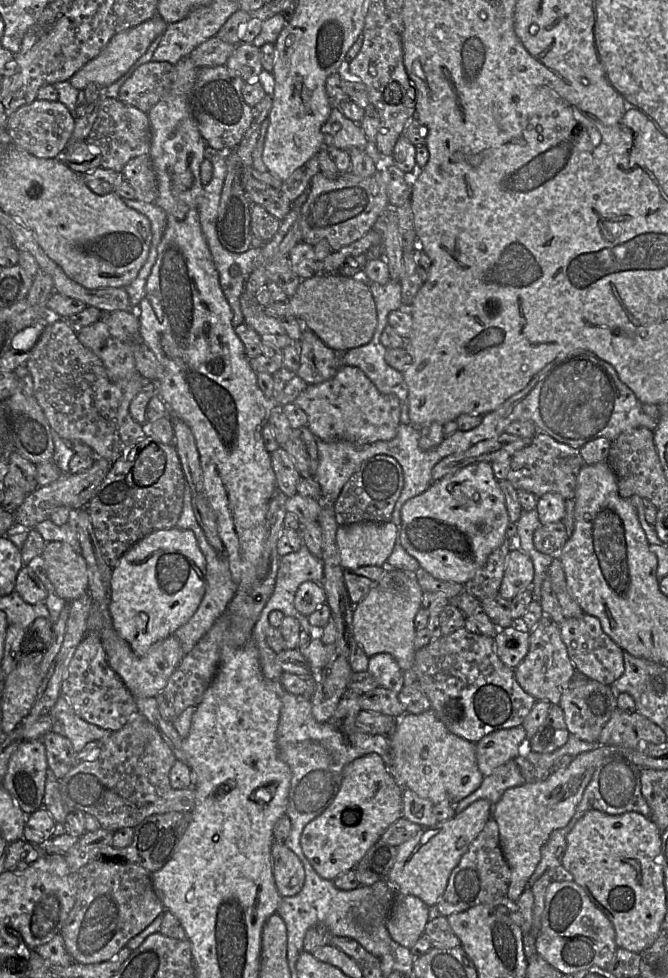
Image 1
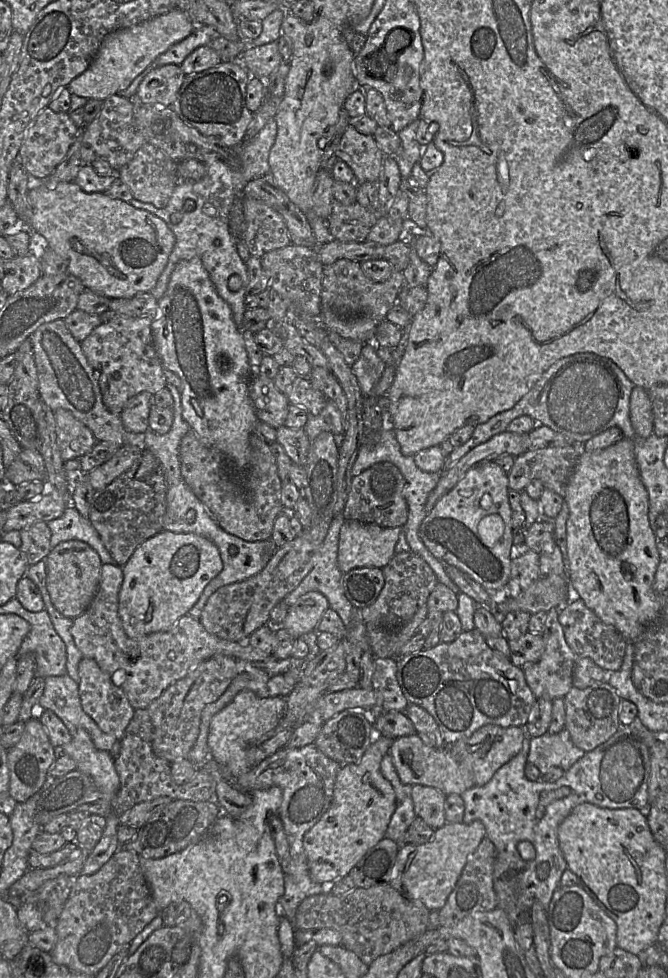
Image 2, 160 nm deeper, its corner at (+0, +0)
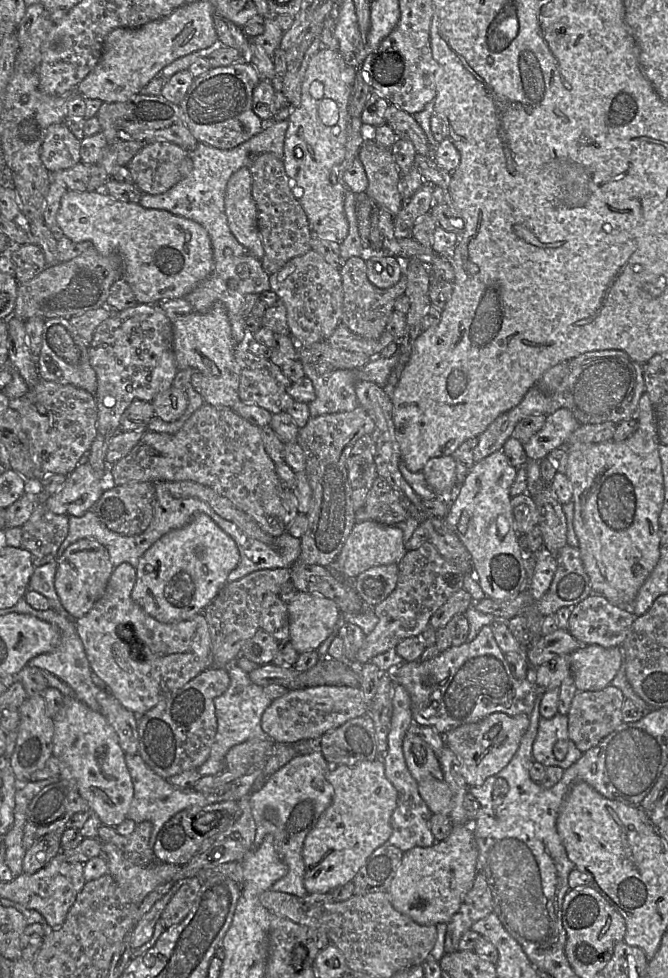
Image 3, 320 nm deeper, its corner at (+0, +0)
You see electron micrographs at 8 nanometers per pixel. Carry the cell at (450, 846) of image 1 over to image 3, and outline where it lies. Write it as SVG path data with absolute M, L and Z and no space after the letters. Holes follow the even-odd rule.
M454 825L447 838L430 847L413 847L405 852L387 889L393 908L421 925L448 923L473 886L476 875L478 847L470 825Z

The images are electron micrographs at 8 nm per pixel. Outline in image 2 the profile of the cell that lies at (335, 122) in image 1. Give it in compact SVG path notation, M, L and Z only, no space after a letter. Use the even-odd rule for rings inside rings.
M349 125L334 155L353 170L356 186L364 182L378 182L384 154L373 136L361 134Z

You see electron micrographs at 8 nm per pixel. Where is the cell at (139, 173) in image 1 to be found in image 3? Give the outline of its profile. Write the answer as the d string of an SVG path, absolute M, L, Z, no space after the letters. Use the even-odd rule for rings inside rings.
M155 141L141 148L126 167L142 194L162 194L182 178L179 165L188 153L175 143Z

